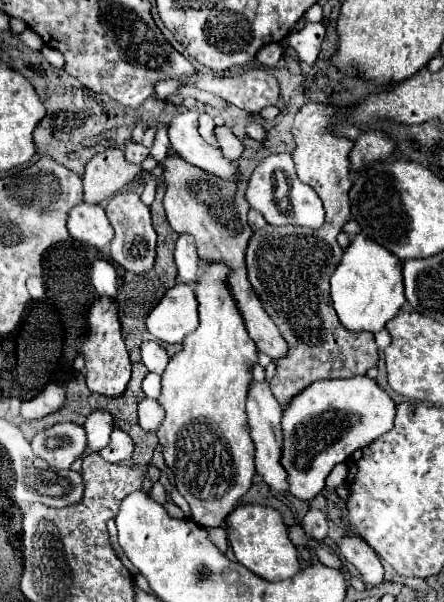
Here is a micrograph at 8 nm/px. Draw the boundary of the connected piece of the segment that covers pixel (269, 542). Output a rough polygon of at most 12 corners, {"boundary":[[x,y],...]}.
{"boundary":[[277,510],[227,516],[239,564],[270,582],[301,570]]}

